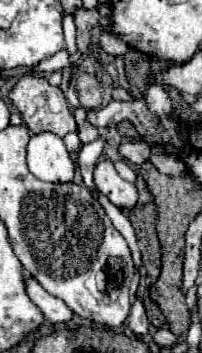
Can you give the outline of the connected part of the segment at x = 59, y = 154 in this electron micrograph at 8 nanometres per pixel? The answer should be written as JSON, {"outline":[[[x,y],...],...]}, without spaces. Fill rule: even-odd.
{"outline":[[[38,132],[30,136],[26,146],[30,172],[46,182],[70,182],[74,178],[74,162],[54,132]]]}

